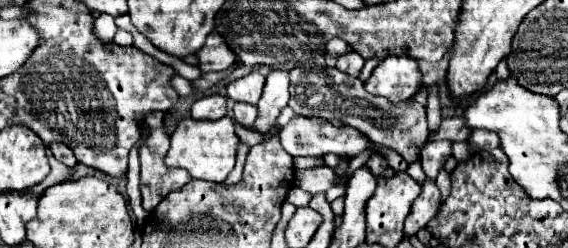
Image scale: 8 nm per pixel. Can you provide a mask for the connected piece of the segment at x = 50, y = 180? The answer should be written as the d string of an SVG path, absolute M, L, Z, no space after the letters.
M50 155L50 167L52 167L50 175L48 175L44 181L40 181L36 187L30 187L28 193L30 193L30 191L36 191L34 195L36 195L36 197L42 197L42 193L44 193L48 187L52 187L52 185L56 185L56 183L62 183L62 181L68 181L68 179L72 177L72 169L66 167L64 163L56 161L52 155Z

